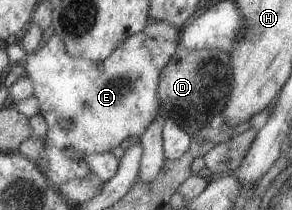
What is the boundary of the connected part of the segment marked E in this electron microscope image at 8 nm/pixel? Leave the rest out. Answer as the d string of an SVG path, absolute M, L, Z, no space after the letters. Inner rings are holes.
M149 21L142 31L126 37L104 62L68 57L57 35L25 55L21 65L32 81L39 113L48 127L43 141L45 159L50 163L43 174L50 184L57 188L64 181L84 178L90 173L84 162L67 162L66 151L82 155L104 153L119 146L126 137L139 138L144 133L160 111L157 83L161 69L180 44L179 34L180 30L172 24ZM60 120L70 122L70 128L62 128Z

